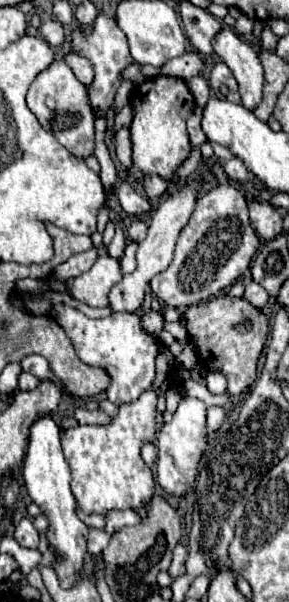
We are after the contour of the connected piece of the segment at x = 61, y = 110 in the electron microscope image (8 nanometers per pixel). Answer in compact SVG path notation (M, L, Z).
M55 60L45 68L31 84L27 94L27 106L37 116L39 124L53 134L71 154L87 158L95 150L95 120L87 102L87 88L75 78L73 70L63 62Z

